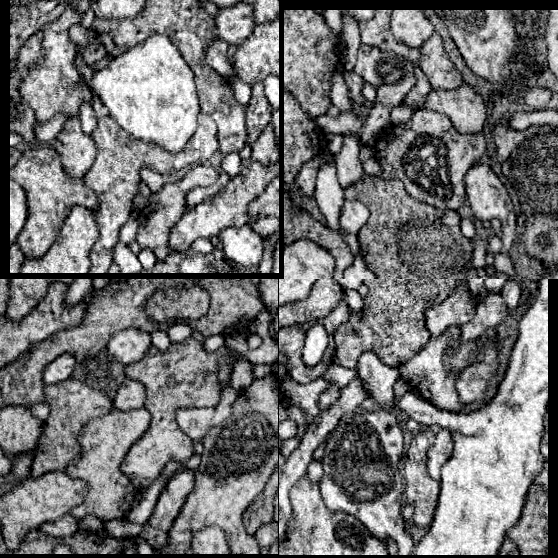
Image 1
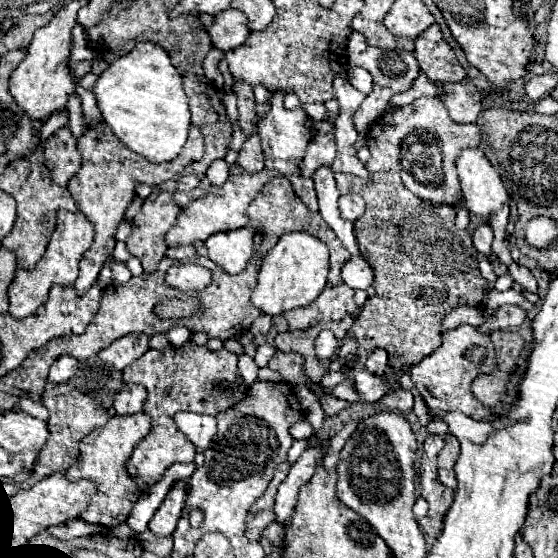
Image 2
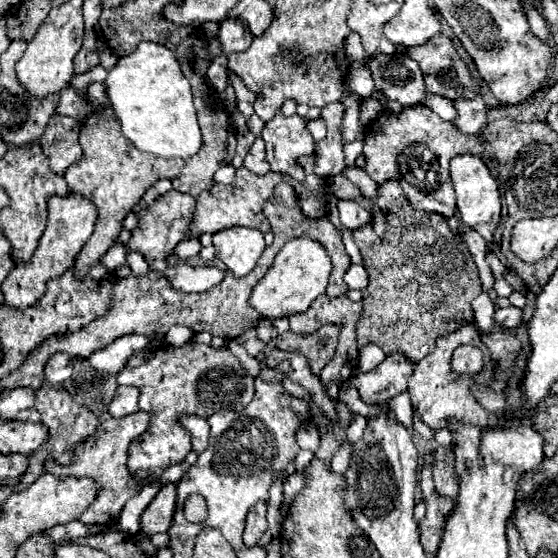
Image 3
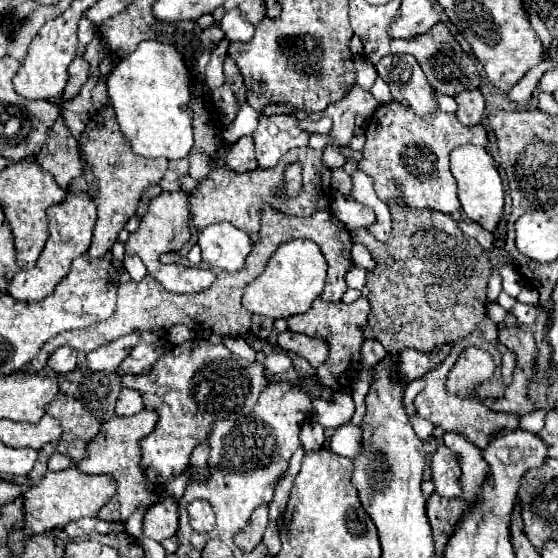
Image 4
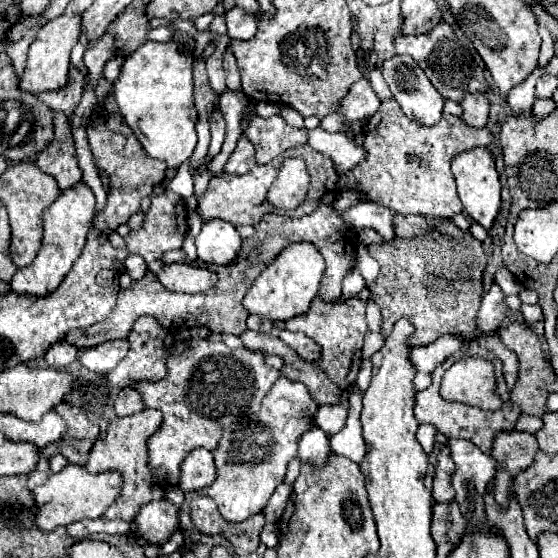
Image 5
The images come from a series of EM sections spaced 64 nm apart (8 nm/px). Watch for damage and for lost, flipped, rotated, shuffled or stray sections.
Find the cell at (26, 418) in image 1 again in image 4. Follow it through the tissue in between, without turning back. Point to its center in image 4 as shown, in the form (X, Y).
(23, 435)

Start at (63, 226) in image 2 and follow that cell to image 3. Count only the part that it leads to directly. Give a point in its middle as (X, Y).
(70, 220)

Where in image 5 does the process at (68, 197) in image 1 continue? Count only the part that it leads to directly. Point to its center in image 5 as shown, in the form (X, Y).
(26, 191)

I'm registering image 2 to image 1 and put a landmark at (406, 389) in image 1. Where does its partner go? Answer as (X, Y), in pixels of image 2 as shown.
(416, 392)

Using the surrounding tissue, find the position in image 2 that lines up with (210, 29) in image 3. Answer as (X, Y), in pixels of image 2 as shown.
(207, 21)

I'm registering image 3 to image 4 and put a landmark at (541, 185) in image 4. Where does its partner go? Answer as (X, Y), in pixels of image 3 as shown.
(536, 193)

